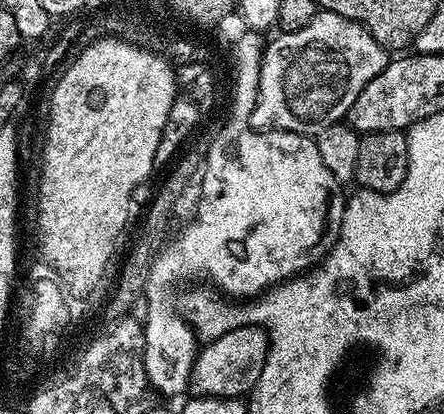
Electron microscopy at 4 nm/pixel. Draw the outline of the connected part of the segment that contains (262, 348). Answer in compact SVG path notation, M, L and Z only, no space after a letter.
M241 326L232 332L224 332L224 336L211 338L194 357L189 389L198 396L242 398L249 395L260 380L260 372L264 372L270 350L270 335L259 326Z

